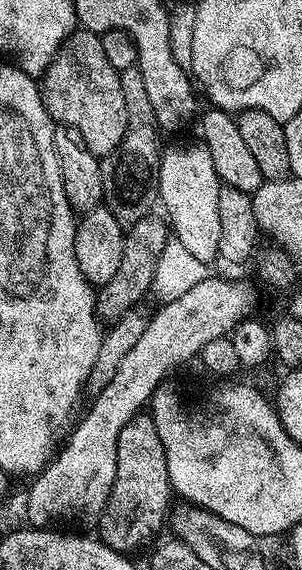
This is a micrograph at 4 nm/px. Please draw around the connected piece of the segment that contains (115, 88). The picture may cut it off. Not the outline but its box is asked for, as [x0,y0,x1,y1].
[40,30,127,131]

